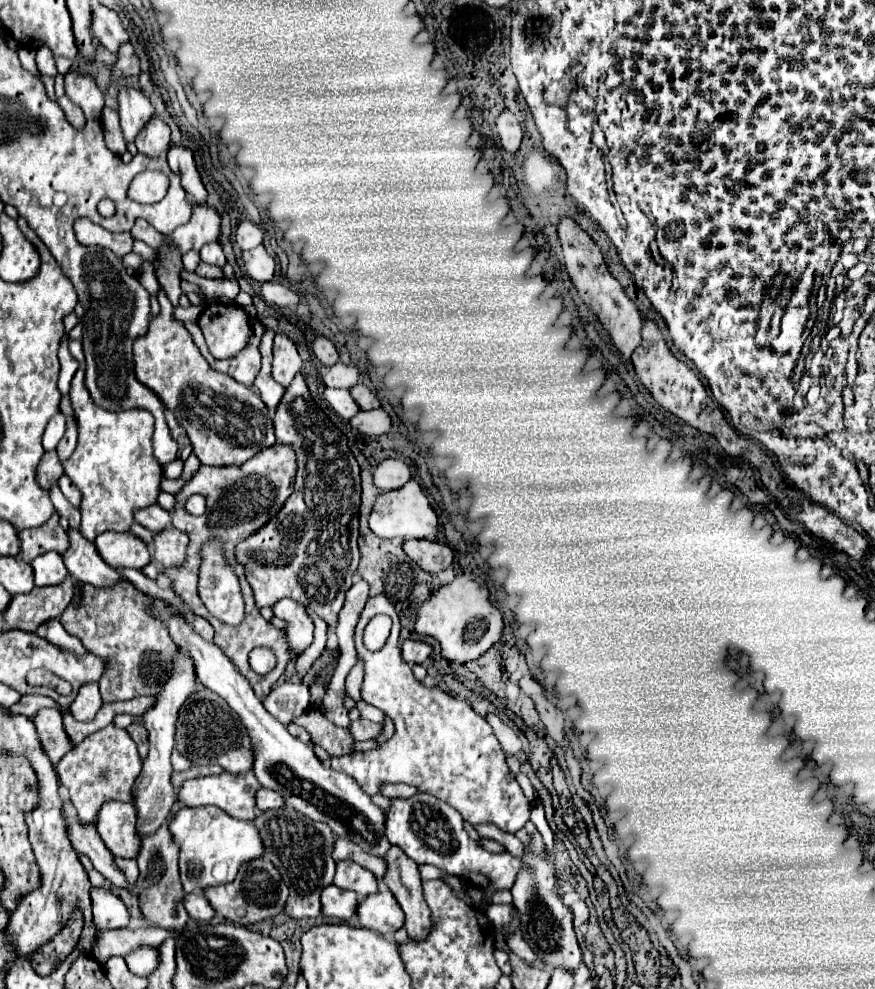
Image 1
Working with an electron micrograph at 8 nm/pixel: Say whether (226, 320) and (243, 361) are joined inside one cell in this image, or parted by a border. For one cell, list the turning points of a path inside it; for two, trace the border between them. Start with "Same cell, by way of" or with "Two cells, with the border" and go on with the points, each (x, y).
Two cells, with the border (197, 322), (202, 329), (207, 347), (212, 356), (217, 359), (228, 359), (236, 356), (238, 352), (243, 351), (247, 347), (251, 337), (252, 320)

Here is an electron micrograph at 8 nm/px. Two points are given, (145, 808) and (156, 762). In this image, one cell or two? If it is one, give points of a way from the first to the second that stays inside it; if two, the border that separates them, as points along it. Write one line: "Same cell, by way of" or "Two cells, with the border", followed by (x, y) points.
Same cell, by way of (151, 792)

